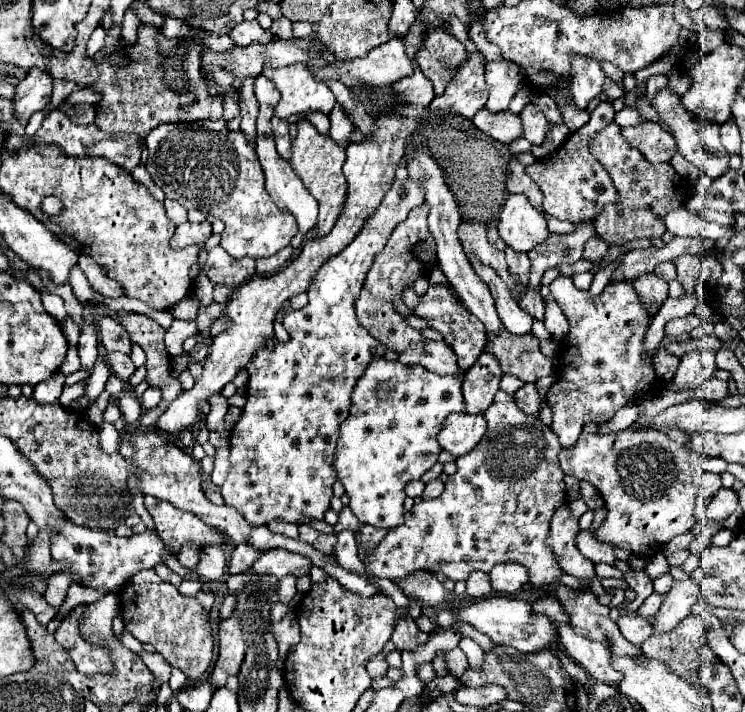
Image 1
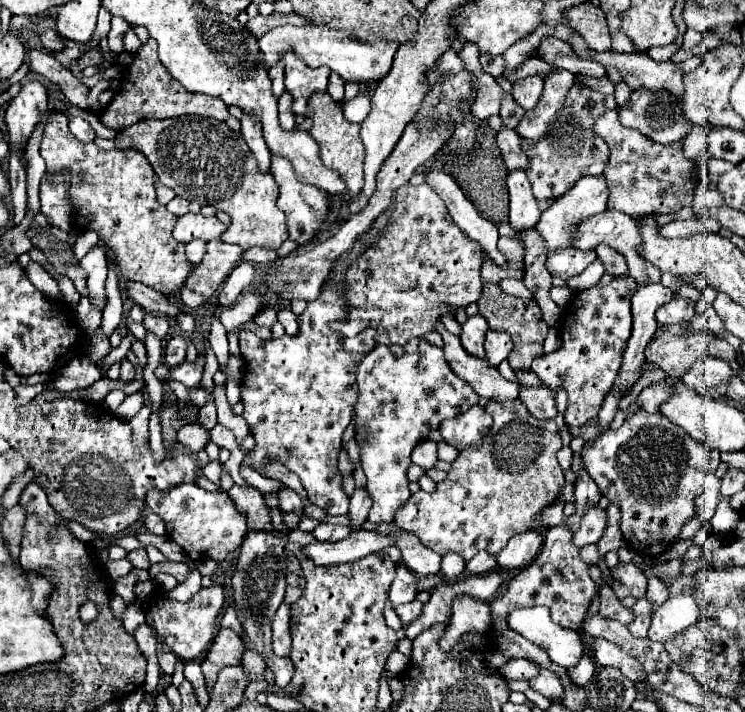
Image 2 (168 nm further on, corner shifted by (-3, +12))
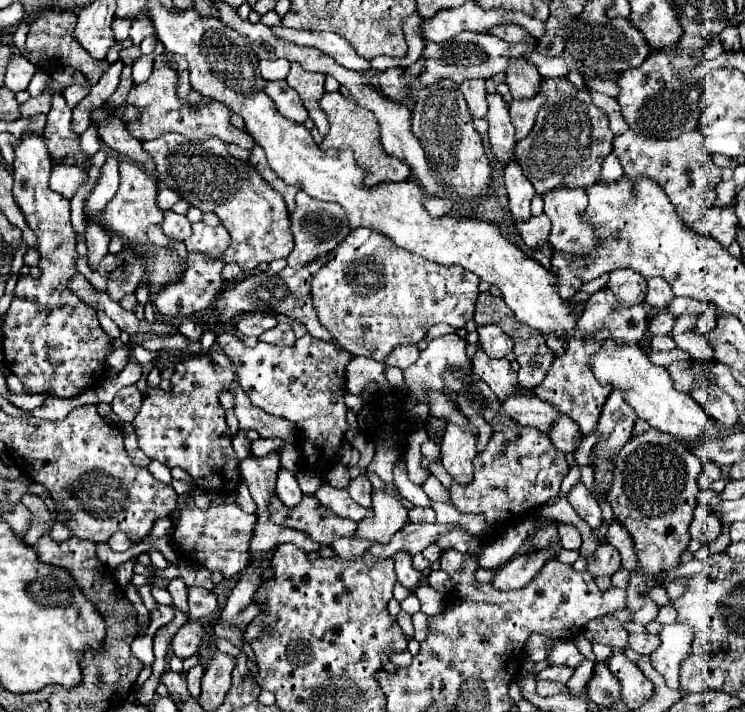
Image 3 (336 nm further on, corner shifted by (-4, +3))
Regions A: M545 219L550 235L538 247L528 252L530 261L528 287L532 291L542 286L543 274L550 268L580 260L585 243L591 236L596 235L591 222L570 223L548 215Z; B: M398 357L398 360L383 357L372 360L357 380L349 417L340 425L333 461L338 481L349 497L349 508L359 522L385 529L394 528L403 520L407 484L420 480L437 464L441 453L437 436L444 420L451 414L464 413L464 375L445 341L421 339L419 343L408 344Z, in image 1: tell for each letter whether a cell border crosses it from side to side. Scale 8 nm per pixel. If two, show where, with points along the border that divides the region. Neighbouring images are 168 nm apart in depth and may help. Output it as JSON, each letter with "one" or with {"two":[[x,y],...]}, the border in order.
{"A":{"two":[[581,224],[570,233],[553,232],[550,234]]},"B":{"two":[[397,360],[406,364],[423,365],[428,370],[440,374],[460,373]]}}

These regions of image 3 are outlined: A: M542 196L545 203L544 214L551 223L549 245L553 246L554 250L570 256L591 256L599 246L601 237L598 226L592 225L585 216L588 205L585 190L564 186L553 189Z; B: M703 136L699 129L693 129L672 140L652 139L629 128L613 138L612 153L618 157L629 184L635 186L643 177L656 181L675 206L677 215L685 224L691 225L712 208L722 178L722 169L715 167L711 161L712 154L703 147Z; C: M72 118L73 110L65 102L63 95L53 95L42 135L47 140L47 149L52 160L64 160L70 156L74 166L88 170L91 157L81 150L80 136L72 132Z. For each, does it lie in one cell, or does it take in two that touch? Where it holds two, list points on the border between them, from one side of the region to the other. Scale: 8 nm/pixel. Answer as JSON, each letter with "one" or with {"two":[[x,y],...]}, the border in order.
{"A":"one","B":"one","C":"one"}

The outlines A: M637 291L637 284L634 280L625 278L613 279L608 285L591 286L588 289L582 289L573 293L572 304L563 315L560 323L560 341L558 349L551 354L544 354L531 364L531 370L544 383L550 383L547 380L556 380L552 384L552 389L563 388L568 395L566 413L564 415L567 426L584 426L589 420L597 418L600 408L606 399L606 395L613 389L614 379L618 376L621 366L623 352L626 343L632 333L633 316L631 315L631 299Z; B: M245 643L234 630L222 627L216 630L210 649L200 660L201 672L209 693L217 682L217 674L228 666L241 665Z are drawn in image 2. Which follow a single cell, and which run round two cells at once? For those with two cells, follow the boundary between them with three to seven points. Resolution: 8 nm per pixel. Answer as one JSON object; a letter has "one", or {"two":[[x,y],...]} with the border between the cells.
{"A":"one","B":"one"}

